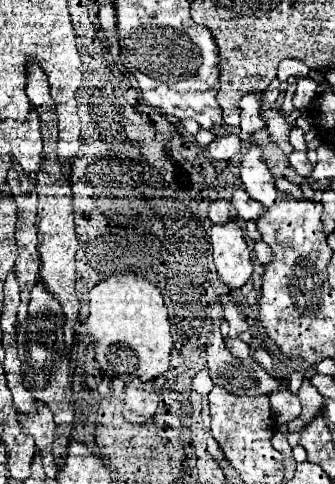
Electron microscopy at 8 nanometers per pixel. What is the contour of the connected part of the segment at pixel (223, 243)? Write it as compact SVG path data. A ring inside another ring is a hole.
M230 220L212 226L213 259L220 278L230 288L242 288L252 276L250 248L242 228Z

